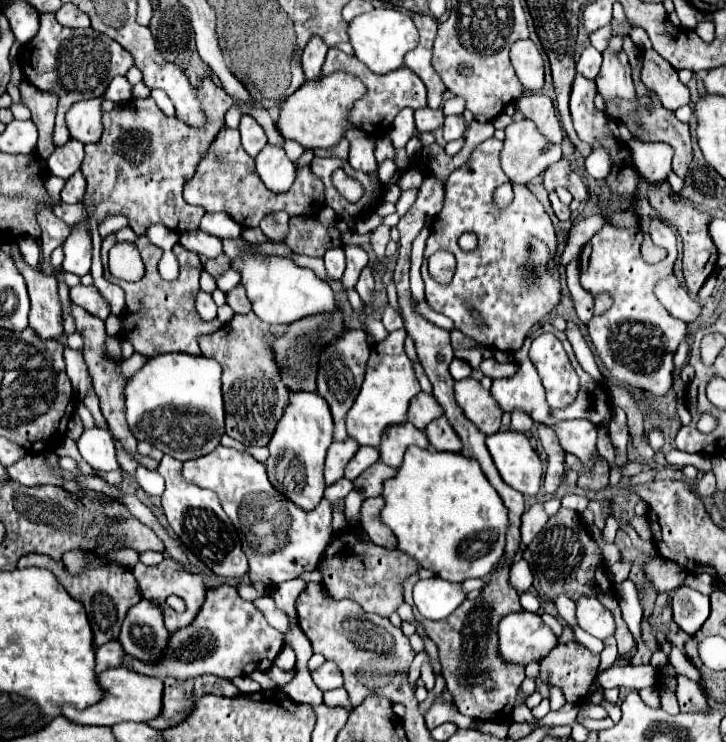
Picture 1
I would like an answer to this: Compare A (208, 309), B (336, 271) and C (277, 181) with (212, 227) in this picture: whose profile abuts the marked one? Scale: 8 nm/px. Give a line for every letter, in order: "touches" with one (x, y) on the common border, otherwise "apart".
A: apart
B: apart
C: apart

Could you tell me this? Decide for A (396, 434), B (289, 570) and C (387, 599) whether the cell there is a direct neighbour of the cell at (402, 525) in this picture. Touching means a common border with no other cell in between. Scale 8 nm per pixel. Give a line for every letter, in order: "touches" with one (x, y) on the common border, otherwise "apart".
A: touches (407, 448)
B: apart
C: touches (410, 556)

